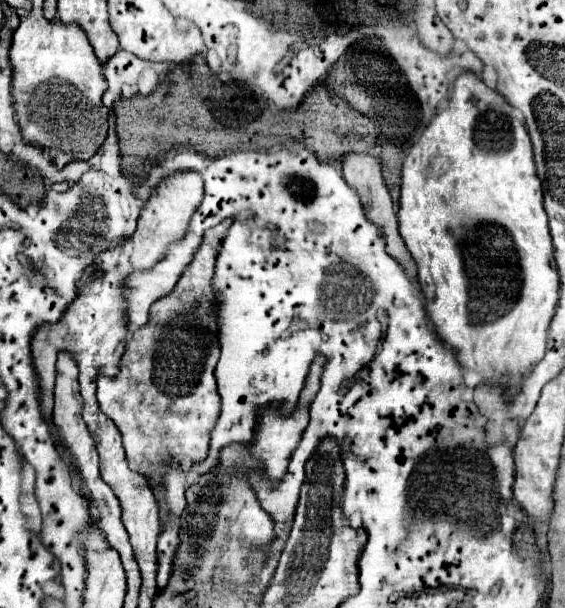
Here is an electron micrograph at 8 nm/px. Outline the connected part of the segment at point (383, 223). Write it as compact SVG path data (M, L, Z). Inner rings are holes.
M348 154L342 160L342 170L344 170L344 180L358 192L360 202L362 202L362 208L364 208L364 214L370 218L370 222L374 222L380 228L380 234L386 238L386 252L400 262L400 266L406 270L406 276L412 282L418 282L416 280L416 264L414 264L414 260L412 260L412 256L410 256L404 240L400 238L396 210L394 210L390 192L388 192L388 188L384 184L384 178L382 178L382 170L380 170L378 160L374 156L370 156L370 154Z

